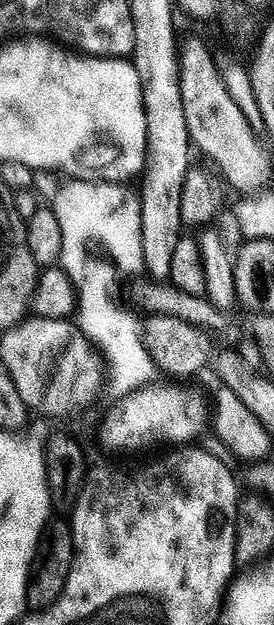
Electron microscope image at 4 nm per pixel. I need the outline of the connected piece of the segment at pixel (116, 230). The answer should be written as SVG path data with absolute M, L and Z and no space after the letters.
M73 180L57 192L51 201L53 213L59 220L63 240L89 240L89 244L105 244L121 264L137 260L137 252L143 252L141 245L141 201L138 193L124 183L107 184L91 180Z

